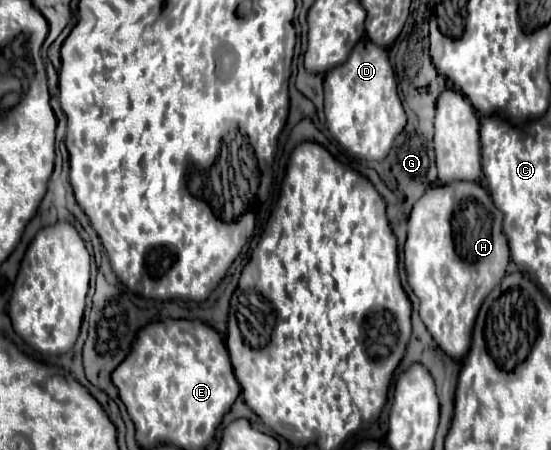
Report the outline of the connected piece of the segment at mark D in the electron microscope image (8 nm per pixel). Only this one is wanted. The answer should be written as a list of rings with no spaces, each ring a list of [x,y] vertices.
[[[363,39],[343,65],[325,75],[325,115],[331,135],[349,153],[367,161],[383,161],[389,155],[407,119],[385,49]]]

